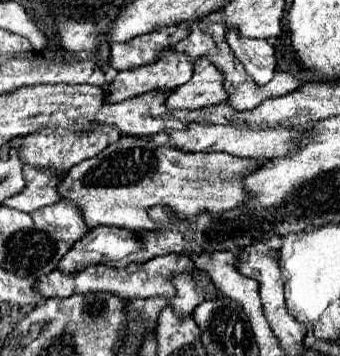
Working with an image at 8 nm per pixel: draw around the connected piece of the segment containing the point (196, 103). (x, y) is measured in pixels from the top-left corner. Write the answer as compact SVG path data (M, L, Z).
M198 57L194 61L194 77L172 91L172 95L166 99L166 107L170 109L200 109L224 103L228 99L228 93L224 89L224 77L222 71L218 73L218 67L212 63L210 57Z

